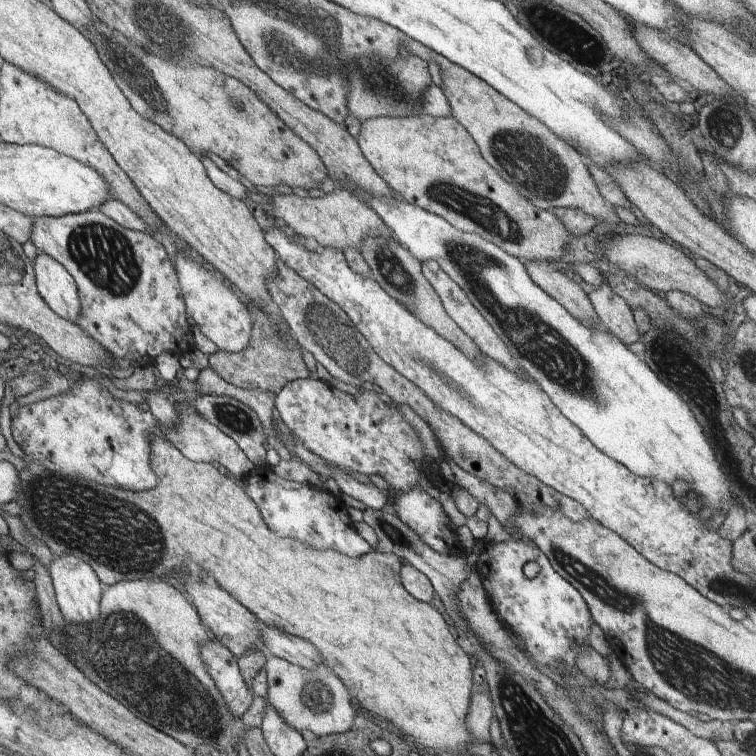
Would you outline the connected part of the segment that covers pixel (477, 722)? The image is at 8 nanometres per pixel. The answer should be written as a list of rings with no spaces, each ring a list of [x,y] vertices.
[[[486,692],[474,693],[471,711],[468,712],[468,732],[478,738],[480,743],[491,743],[490,720],[495,714],[490,697]]]

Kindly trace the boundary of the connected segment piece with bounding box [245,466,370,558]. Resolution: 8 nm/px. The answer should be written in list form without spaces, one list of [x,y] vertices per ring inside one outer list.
[[[269,466],[255,467],[252,474],[245,477],[245,481],[248,494],[255,500],[264,522],[278,536],[298,540],[316,549],[328,548],[351,558],[370,553],[368,542],[356,534],[348,518],[346,506],[325,489],[310,488],[306,484],[280,478]]]

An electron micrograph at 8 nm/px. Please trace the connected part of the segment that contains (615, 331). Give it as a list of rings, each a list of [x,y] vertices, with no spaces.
[[[606,283],[592,290],[587,296],[604,328],[624,345],[630,347],[642,340],[633,310],[626,304],[626,300],[618,296]]]

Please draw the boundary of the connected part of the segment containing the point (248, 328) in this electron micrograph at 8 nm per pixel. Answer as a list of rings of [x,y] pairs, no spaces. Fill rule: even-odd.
[[[177,248],[176,272],[179,276],[180,292],[187,306],[187,315],[194,319],[202,334],[224,352],[242,352],[249,348],[252,338],[253,319],[247,305],[240,300],[239,292],[230,288],[204,259],[192,260]]]

